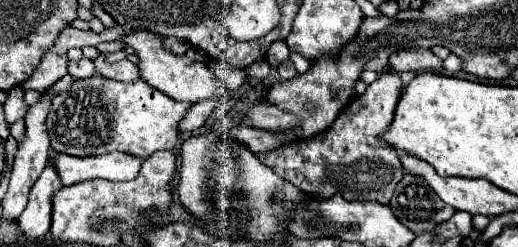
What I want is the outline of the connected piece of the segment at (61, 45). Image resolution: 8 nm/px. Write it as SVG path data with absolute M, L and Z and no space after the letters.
M120 25L114 27L106 27L102 33L94 33L94 31L83 31L67 26L58 35L58 39L54 41L53 46L47 51L40 63L40 67L36 67L36 71L26 79L26 83L22 83L22 89L34 89L34 91L44 91L46 87L50 87L52 83L56 83L58 79L62 79L66 75L66 51L72 47L84 47L84 45L98 45L102 41L118 41L126 31Z

